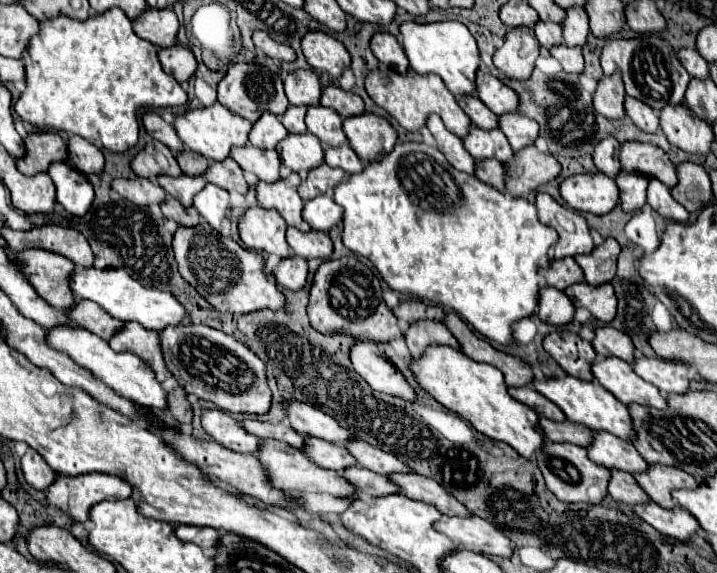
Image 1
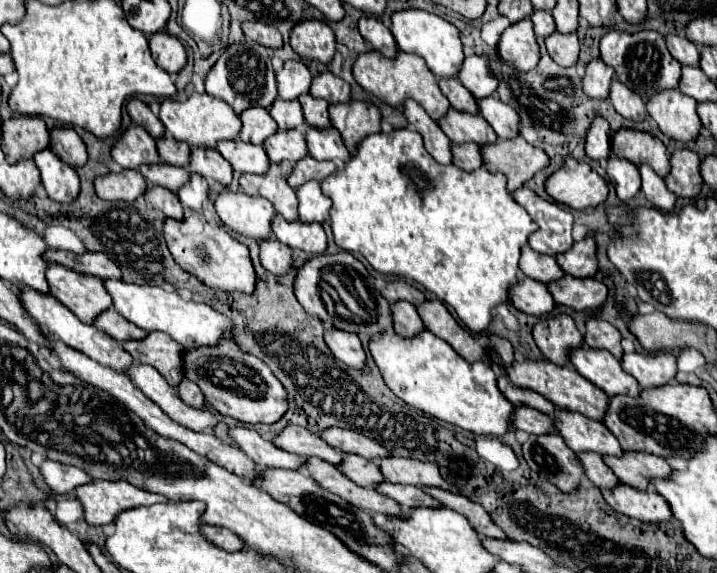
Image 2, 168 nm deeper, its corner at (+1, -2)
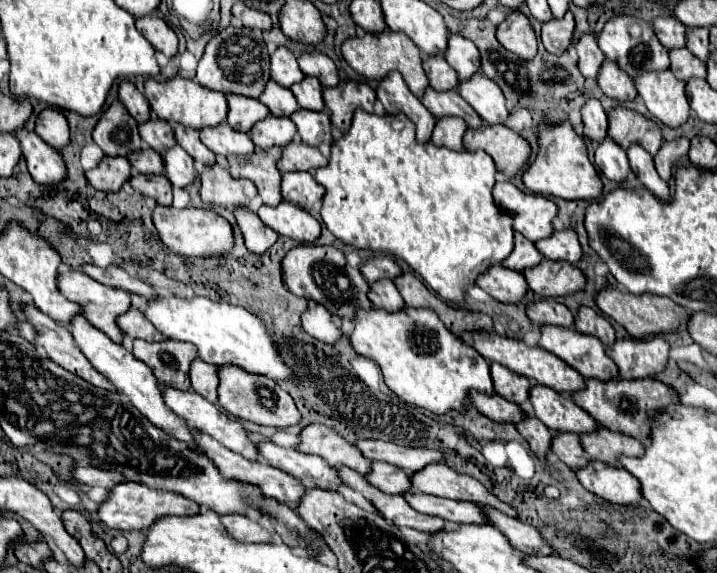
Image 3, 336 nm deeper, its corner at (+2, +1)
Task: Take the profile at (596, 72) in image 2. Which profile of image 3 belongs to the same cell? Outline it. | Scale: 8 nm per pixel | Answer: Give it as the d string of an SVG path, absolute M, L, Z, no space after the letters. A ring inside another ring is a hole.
M582 34L580 40L574 44L576 52L578 52L578 68L586 78L596 78L598 70L604 62L604 54L600 52L598 44L596 44L596 36L594 34Z

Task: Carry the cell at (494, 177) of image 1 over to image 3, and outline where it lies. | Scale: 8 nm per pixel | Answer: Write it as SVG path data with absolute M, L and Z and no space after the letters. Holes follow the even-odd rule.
M442 116L440 120L436 120L436 128L430 140L436 146L446 146L450 150L462 150L464 130L466 130L464 120L456 116Z

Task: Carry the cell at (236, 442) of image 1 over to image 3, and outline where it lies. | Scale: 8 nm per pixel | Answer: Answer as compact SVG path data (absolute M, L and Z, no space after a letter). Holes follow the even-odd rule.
M260 442L258 450L264 462L300 478L308 488L324 488L336 492L342 486L338 470L326 464L320 456L302 454L294 448L280 448L272 442Z

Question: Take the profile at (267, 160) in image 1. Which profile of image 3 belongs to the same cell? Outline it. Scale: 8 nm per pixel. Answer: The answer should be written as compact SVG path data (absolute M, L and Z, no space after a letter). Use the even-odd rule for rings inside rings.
M220 124L220 128L202 128L200 140L214 154L220 154L220 156L252 154L254 152L254 142L250 140L250 136L244 132L236 132L228 124Z

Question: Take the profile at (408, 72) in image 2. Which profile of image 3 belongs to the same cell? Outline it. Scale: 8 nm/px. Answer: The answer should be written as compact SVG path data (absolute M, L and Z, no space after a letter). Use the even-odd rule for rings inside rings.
M384 30L380 34L360 34L360 36L354 36L354 38L346 38L346 42L342 44L342 58L364 78L368 80L382 80L388 72L392 70L398 70L408 88L412 90L414 96L422 98L424 90L428 88L428 78L422 70L422 56L420 56L420 50L416 48L416 44L412 44L408 40L408 36L404 36L402 32L392 32L392 30Z

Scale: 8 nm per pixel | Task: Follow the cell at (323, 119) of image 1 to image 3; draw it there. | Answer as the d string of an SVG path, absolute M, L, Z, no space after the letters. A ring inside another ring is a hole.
M306 76L300 84L292 84L290 88L302 108L308 110L324 110L324 100L322 100L322 86L316 78Z

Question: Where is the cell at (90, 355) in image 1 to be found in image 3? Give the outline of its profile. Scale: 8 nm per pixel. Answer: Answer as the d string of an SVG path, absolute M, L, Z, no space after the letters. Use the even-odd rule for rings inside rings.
M162 386L162 396L164 396L164 402L168 404L168 408L172 412L176 412L178 416L182 416L184 420L188 420L194 428L198 428L200 432L212 436L214 440L218 440L220 444L224 444L226 448L230 448L232 452L238 452L238 454L242 454L248 460L258 460L258 448L256 448L254 442L250 442L248 432L244 430L244 426L242 426L242 422L238 418L226 414L222 408L218 408L216 404L210 404L208 400L204 400L200 394L196 394L192 390L180 392L180 390Z

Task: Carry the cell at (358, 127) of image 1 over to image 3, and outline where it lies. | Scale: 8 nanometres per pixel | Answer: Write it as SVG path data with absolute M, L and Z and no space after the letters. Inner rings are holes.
M342 80L336 88L324 88L324 102L330 112L332 124L342 132L346 132L352 124L356 108L374 112L376 92L366 82Z

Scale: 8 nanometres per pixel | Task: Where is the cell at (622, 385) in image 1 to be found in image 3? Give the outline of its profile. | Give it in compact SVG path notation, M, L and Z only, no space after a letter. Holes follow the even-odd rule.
M540 326L538 344L570 364L584 378L618 378L616 364L608 358L602 342L596 336L576 332L576 328Z

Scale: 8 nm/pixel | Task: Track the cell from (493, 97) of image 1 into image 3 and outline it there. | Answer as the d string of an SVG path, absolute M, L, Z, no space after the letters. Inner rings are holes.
M458 34L448 36L448 52L444 54L444 58L456 70L460 80L466 80L480 70L480 52L464 36Z

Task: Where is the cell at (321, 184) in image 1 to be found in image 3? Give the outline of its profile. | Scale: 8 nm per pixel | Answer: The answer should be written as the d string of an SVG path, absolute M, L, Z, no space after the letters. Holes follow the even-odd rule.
M300 138L292 140L282 148L282 158L278 160L280 172L294 172L294 170L314 170L326 166L328 160L320 154L318 148L304 144Z

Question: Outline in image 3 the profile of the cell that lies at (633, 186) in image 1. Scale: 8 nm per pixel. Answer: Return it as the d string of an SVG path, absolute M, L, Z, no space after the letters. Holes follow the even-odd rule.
M610 136L600 140L594 160L596 160L596 166L600 166L602 174L614 182L624 182L630 172L626 152Z

